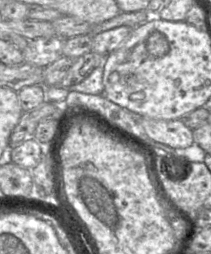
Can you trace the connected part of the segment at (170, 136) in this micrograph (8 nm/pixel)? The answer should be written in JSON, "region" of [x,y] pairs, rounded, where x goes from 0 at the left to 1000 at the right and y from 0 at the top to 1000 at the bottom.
{"region":[[[654,461],[697,547],[810,583],[896,583],[919,571],[915,512],[844,472],[735,472]]]}

